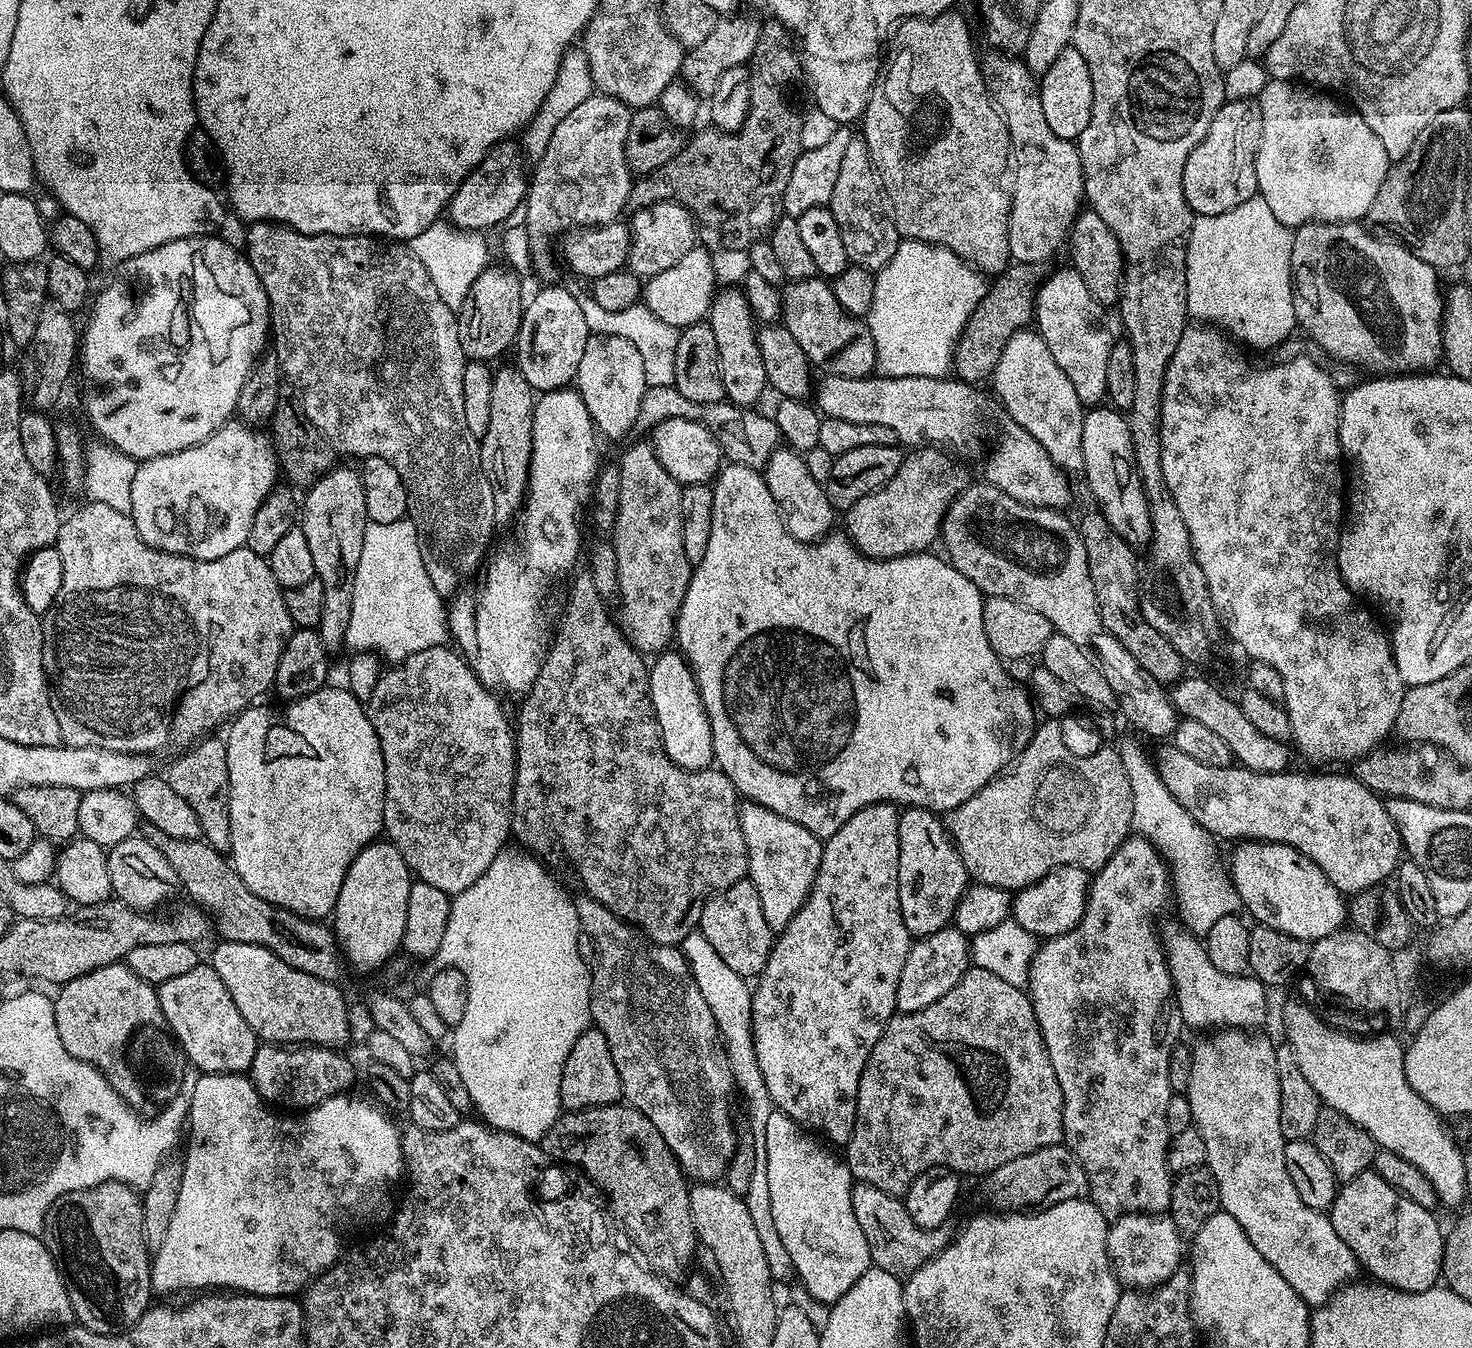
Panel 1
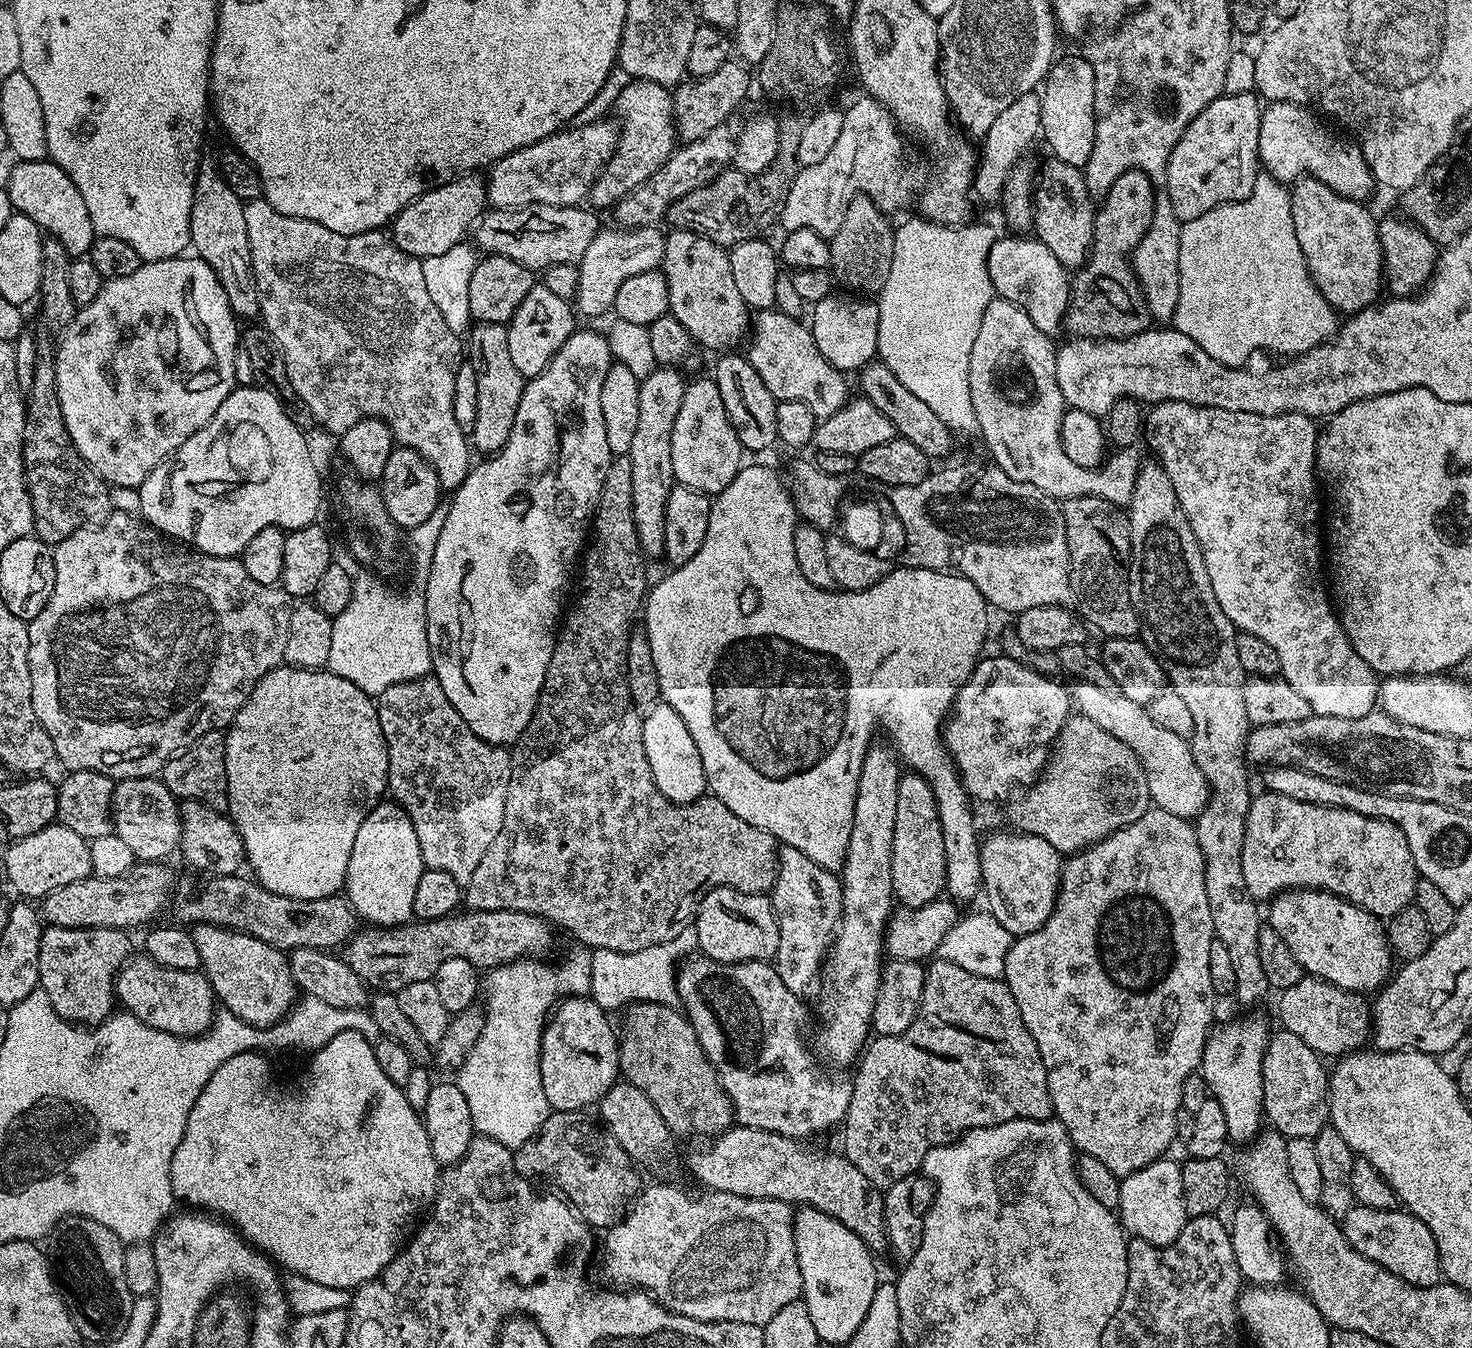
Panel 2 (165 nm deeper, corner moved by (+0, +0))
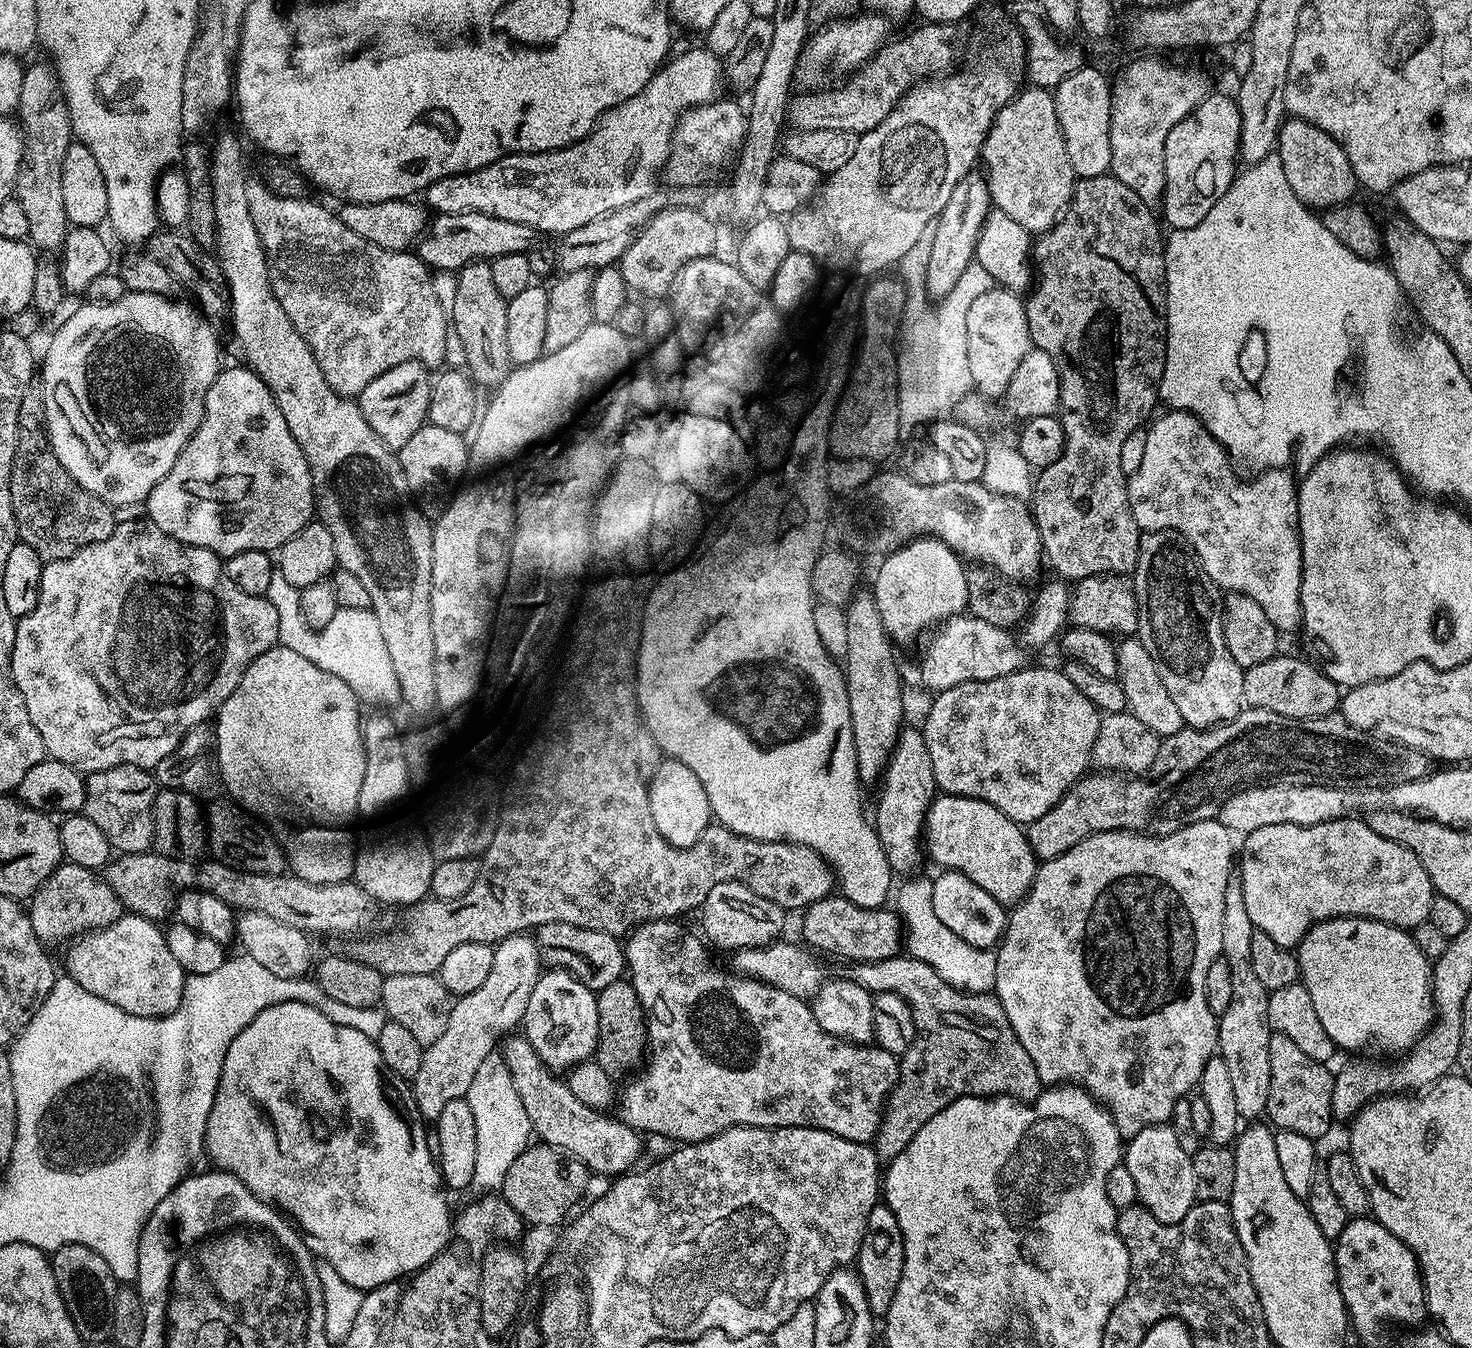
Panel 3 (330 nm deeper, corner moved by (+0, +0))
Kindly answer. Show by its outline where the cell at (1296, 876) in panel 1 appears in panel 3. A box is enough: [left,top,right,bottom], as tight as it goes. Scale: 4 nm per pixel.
[1295,916,1434,1054]

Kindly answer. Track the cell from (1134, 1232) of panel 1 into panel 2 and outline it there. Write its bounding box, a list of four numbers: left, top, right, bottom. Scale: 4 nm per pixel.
[1118,1158,1190,1244]

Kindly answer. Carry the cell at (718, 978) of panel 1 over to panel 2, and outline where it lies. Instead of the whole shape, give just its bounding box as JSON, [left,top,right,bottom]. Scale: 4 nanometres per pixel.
[590,926,698,1014]

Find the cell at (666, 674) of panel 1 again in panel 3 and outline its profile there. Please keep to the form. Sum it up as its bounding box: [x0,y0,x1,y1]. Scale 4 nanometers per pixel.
[647,759,713,848]

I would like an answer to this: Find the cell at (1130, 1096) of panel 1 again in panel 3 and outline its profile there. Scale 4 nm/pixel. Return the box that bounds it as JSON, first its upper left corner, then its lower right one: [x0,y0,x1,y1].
[994,818,1234,1138]

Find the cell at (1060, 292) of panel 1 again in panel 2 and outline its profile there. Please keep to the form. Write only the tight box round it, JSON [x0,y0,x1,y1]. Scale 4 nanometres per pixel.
[988,234,1070,338]

